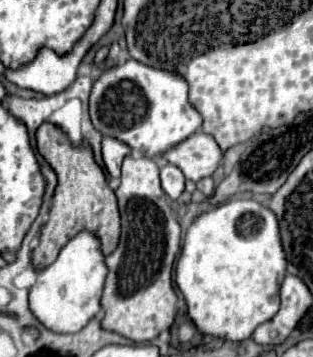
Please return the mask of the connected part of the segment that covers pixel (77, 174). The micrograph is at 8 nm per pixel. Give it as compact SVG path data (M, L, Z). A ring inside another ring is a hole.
M43 123L37 129L37 149L43 155L43 159L51 165L51 169L57 173L57 187L53 193L53 205L49 211L49 221L41 229L39 245L33 249L33 267L37 271L49 267L59 251L67 245L69 239L73 239L79 231L89 231L101 241L101 251L105 255L113 253L119 243L119 211L117 211L117 199L111 187L105 181L105 175L101 167L95 163L93 153L89 147L73 147L65 133L59 131L55 125Z

